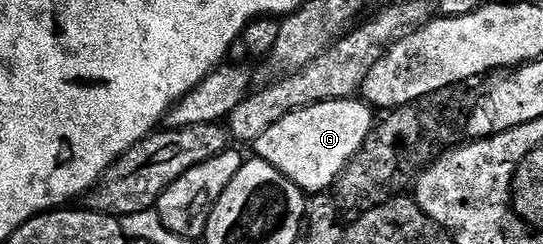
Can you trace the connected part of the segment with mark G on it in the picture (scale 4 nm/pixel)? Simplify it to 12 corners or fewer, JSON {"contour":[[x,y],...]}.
{"contour":[[359,97],[281,117],[253,144],[303,192],[334,188],[367,146]]}

